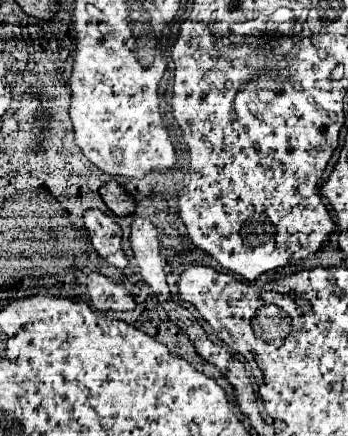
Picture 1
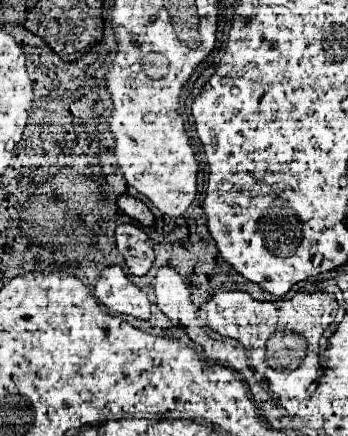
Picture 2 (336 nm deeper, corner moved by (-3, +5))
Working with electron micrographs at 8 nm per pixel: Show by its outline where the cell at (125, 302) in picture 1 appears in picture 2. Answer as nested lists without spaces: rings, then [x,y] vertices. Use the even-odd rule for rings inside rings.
[[[107,266],[97,284],[95,296],[111,310],[119,314],[129,314],[133,318],[147,320],[151,316],[151,304],[147,296],[123,274],[121,266]]]

